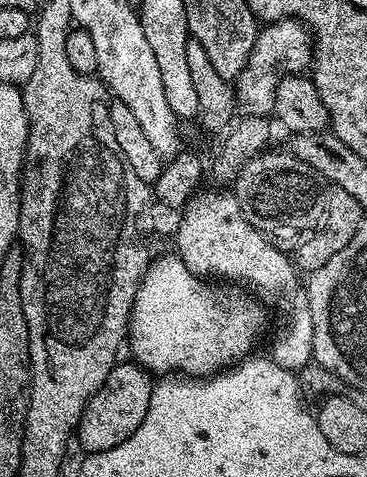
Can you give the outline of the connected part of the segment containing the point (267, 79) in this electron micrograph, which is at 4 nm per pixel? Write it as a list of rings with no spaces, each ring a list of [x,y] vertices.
[[[281,19],[267,23],[256,37],[256,45],[248,57],[248,65],[238,74],[233,84],[236,107],[243,116],[269,116],[274,110],[276,89],[281,79],[288,75],[309,72],[314,61],[314,41],[310,31],[299,19]]]

